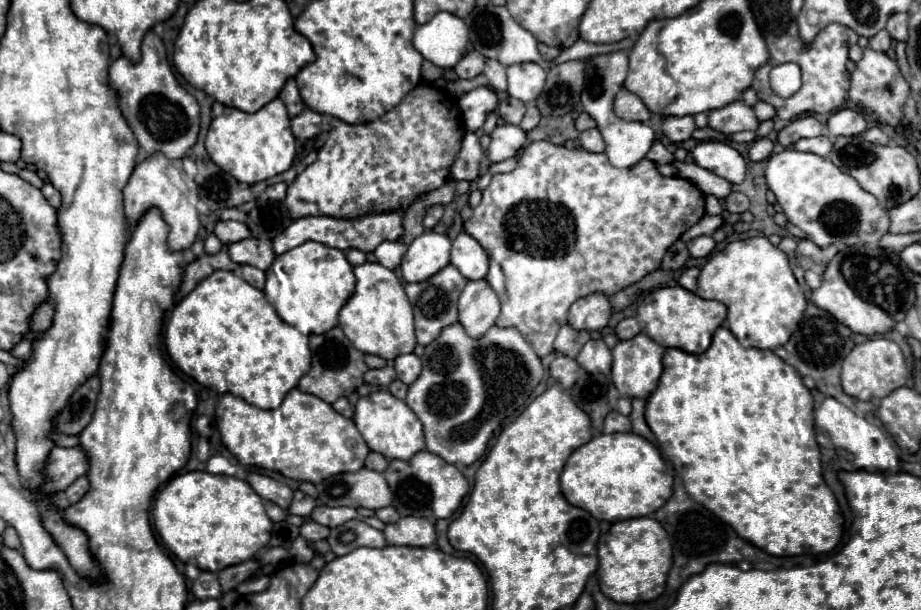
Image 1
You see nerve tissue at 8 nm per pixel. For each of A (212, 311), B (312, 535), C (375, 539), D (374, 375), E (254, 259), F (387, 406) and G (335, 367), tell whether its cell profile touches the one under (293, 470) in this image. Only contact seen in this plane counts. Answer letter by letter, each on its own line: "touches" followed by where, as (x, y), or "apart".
A: touches (254, 404)
B: apart
C: apart
D: apart
E: apart
F: touches (360, 434)
G: touches (315, 395)

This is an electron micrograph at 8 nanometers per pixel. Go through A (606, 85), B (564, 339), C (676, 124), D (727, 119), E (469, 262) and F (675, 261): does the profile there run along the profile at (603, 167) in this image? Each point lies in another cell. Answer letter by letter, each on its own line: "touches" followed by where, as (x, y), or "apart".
A: touches (619, 167)
B: touches (558, 329)
C: apart
D: apart
E: touches (483, 250)
F: touches (667, 251)

